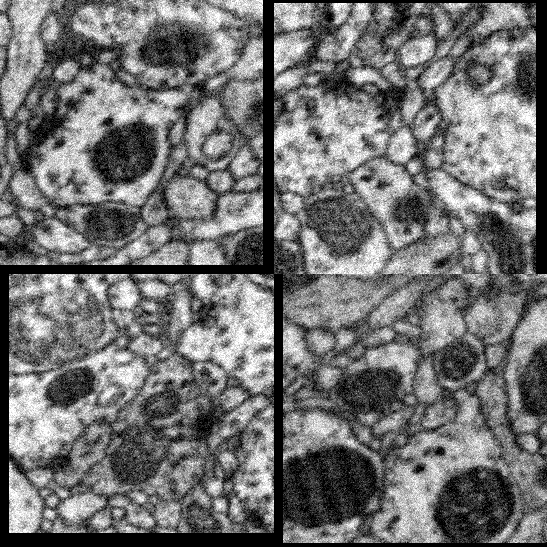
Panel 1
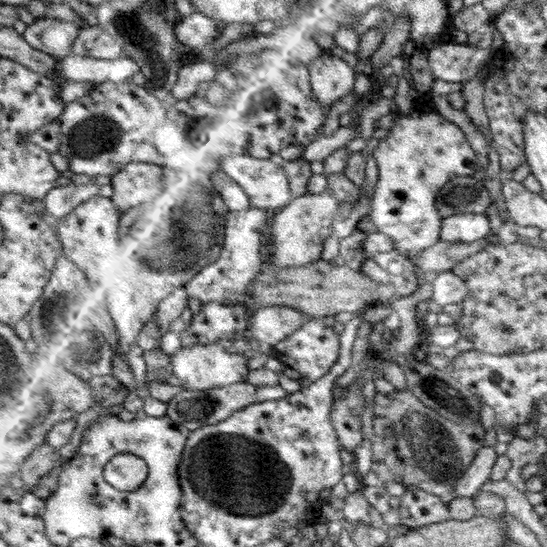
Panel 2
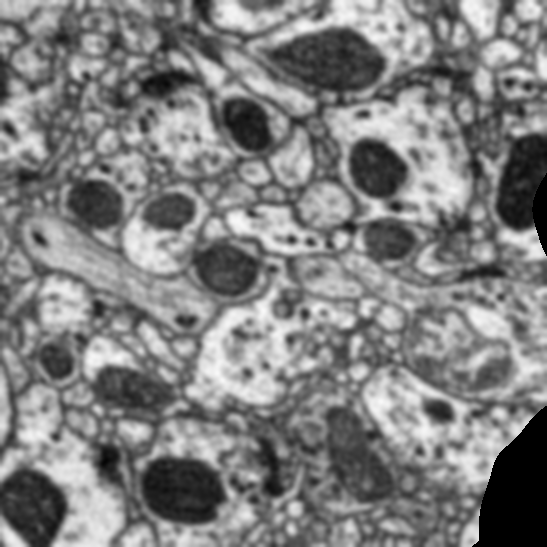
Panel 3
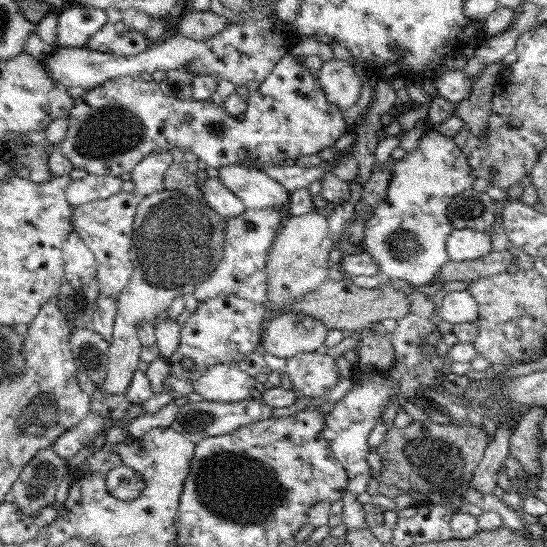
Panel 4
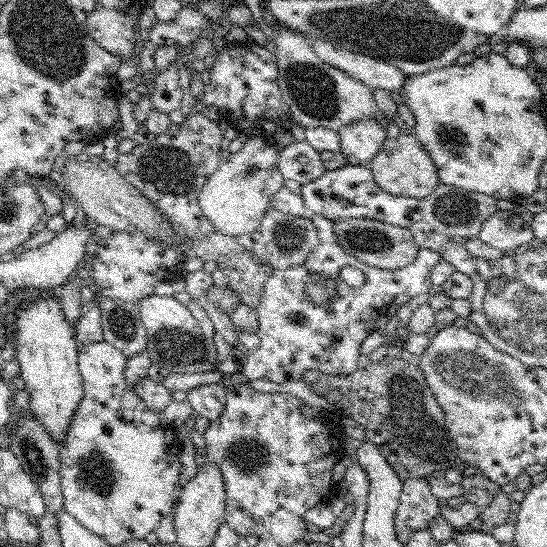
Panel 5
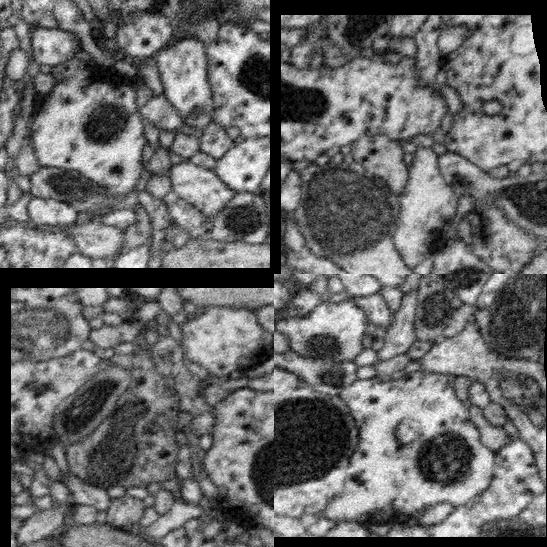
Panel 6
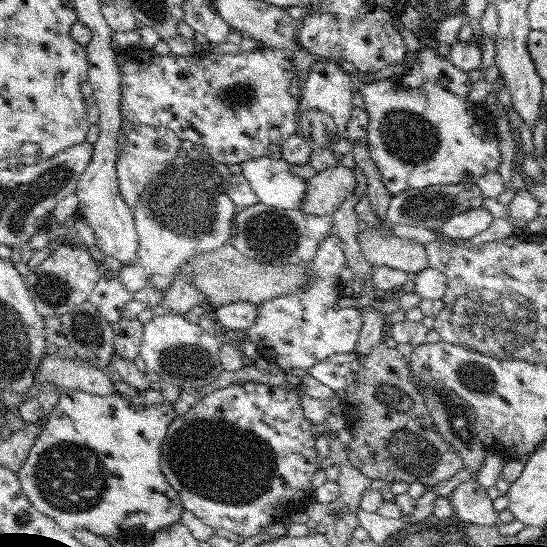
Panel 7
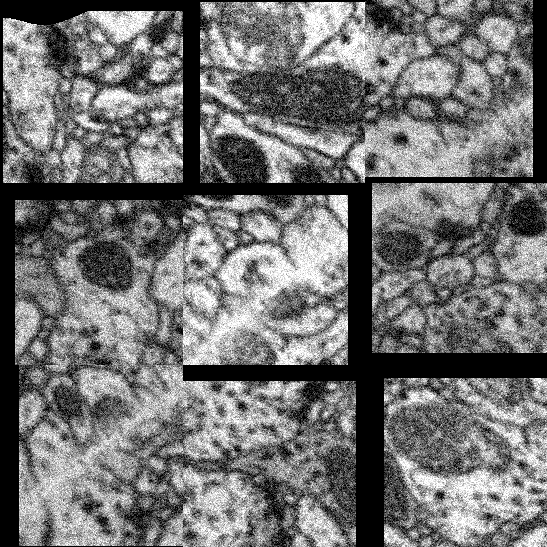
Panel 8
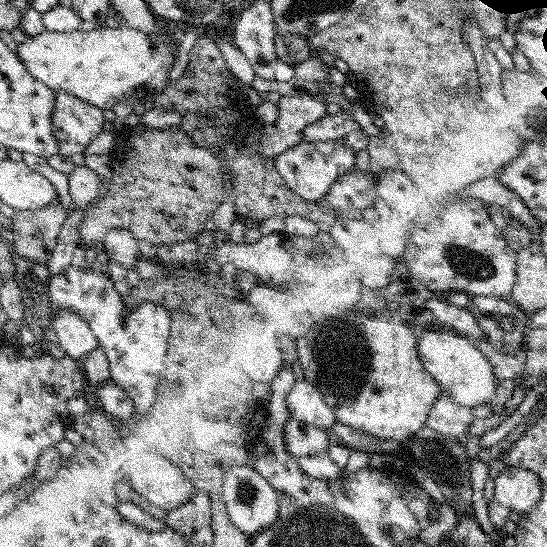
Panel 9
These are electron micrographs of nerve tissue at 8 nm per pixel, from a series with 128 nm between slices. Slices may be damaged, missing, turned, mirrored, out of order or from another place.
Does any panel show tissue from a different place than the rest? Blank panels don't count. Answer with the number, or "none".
9

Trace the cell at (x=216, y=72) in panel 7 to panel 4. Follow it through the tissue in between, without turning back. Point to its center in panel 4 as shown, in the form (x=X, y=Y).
(x=111, y=127)

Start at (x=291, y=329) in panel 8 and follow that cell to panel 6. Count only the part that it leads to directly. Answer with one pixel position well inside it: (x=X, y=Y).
(x=94, y=241)

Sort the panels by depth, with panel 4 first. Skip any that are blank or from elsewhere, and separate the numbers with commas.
4, 2, 6, 7, 1, 3, 5, 8

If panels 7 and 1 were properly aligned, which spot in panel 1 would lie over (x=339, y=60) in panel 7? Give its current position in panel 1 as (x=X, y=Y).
(x=196, y=78)

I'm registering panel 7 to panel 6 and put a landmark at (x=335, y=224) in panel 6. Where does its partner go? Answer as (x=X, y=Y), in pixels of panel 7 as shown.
(x=192, y=218)

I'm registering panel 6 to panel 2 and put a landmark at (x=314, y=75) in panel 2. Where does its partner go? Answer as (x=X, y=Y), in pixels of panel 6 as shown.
(x=194, y=51)

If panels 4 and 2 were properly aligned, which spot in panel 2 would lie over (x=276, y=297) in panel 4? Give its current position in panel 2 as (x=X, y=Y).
(x=274, y=282)

